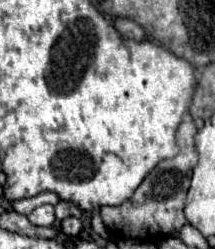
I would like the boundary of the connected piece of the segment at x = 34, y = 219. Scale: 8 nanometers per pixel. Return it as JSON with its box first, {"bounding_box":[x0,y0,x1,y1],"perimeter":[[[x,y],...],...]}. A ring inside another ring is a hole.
{"bounding_box":[29,205,55,227],"perimeter":[[[41,205],[37,207],[31,215],[29,215],[29,221],[33,225],[39,225],[39,227],[51,227],[55,223],[55,215],[53,215],[53,205]]]}

